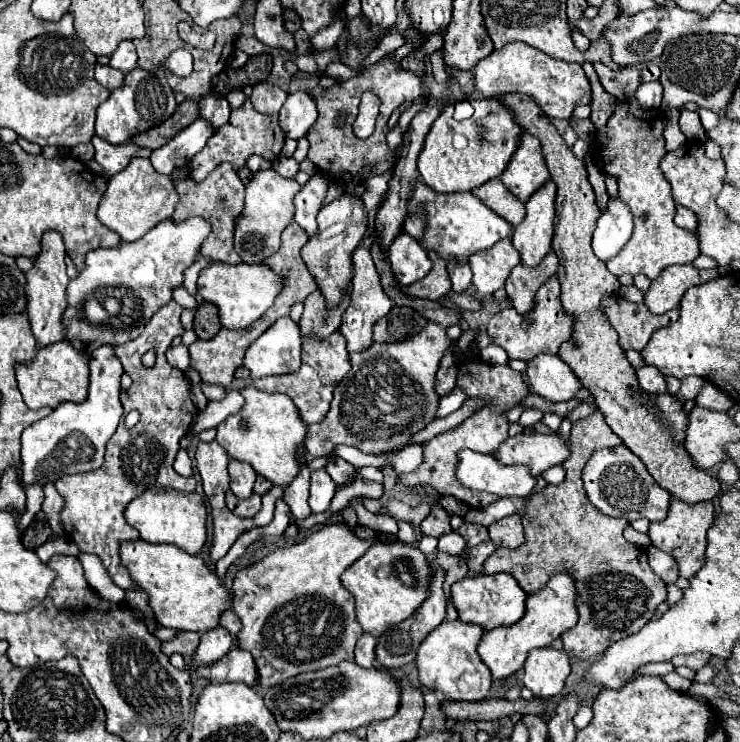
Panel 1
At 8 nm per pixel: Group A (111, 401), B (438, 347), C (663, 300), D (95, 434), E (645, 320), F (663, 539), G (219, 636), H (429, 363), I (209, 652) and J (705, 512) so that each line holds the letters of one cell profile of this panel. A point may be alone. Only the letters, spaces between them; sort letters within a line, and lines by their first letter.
A D
B H
C
E
F J
G I

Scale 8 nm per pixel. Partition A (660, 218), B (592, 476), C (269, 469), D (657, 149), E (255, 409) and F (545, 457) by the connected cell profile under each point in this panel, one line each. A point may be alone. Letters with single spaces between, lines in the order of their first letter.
A D
B
C E
F

